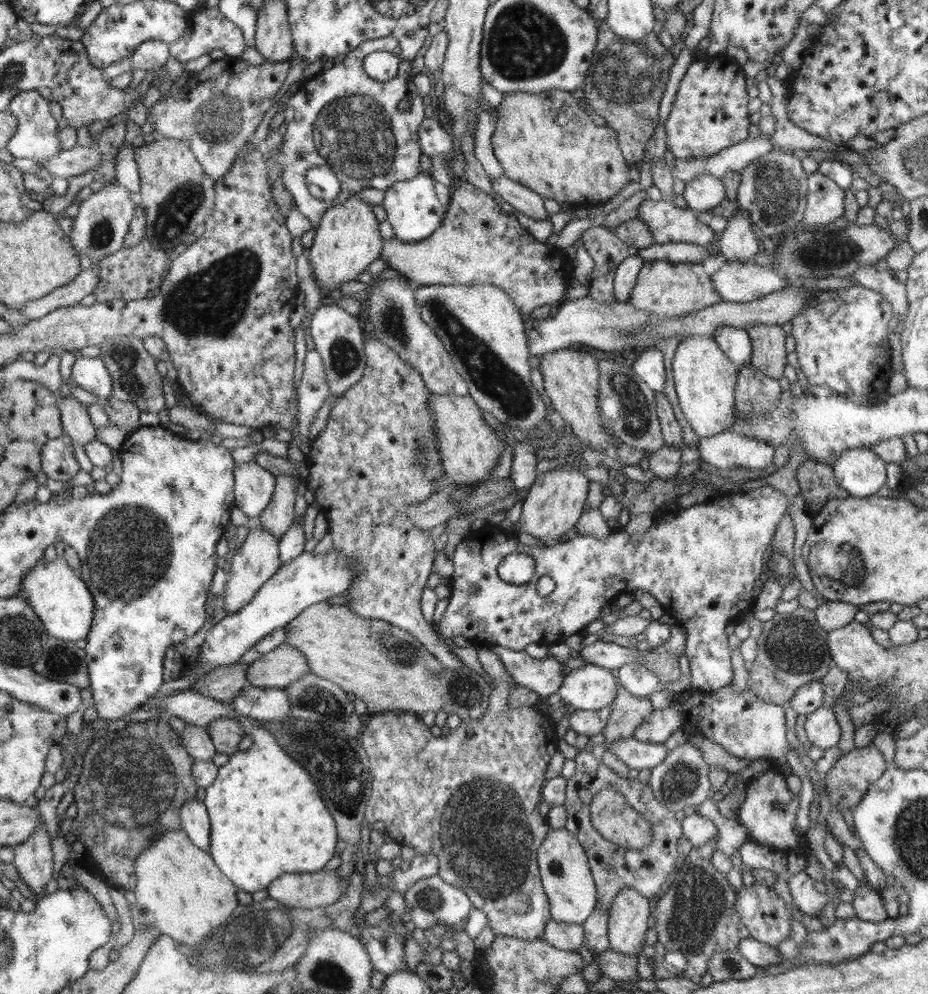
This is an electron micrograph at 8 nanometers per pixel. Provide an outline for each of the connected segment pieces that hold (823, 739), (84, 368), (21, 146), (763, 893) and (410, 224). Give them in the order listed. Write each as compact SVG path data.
M820 706L807 714L804 728L811 744L824 751L837 746L840 740L840 725L831 706Z
M77 355L72 370L74 382L96 396L99 401L110 400L113 397L113 382L110 372L101 358L83 358Z
M36 91L20 92L10 100L6 111L18 117L18 128L10 142L6 144L8 151L14 158L29 158L35 161L48 161L62 152L60 145L58 122L52 117L48 101Z
M754 883L736 892L735 910L749 930L749 936L772 948L792 934L793 914L772 888Z
M422 172L410 180L394 182L384 191L381 204L387 212L388 222L392 225L398 240L402 242L422 242L443 224L447 207L440 203L434 191L433 177Z

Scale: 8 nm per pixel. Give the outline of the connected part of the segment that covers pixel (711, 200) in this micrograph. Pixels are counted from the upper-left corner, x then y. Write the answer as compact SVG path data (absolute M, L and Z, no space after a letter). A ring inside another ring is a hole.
M710 175L696 176L684 188L683 196L687 206L694 212L708 211L726 198L724 184Z

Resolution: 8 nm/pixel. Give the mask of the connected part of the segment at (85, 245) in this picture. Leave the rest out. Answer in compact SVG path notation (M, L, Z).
M104 185L102 190L91 193L81 202L78 215L73 218L70 248L78 257L87 255L92 262L102 260L124 246L124 239L128 234L130 222L136 216L137 195L126 189L124 185Z

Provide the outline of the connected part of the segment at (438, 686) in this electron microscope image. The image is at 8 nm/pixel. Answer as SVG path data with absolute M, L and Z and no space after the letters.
M322 601L305 608L287 624L286 636L284 644L290 644L306 655L310 672L338 684L347 693L355 694L356 698L366 703L368 712L381 714L412 710L418 715L423 712L446 712L456 714L461 719L479 719L489 705L490 684L476 670L466 665L458 669L444 667L413 634L383 620L362 618L346 605Z

